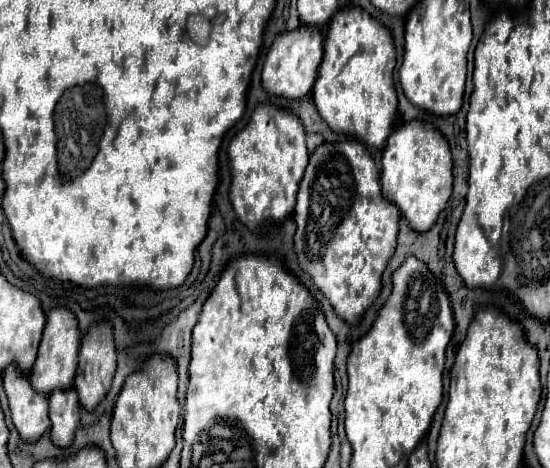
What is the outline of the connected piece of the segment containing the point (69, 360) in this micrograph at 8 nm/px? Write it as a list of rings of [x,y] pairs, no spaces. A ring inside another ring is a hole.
[[[52,308],[46,312],[46,328],[40,340],[38,358],[34,362],[30,384],[36,392],[50,394],[56,386],[72,386],[76,376],[76,362],[78,362],[78,348],[80,348],[80,330],[76,316],[68,308]]]

